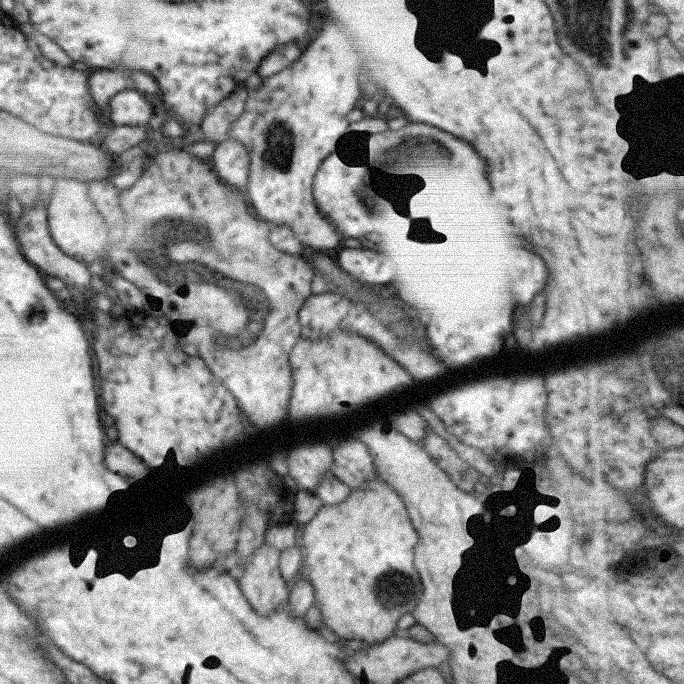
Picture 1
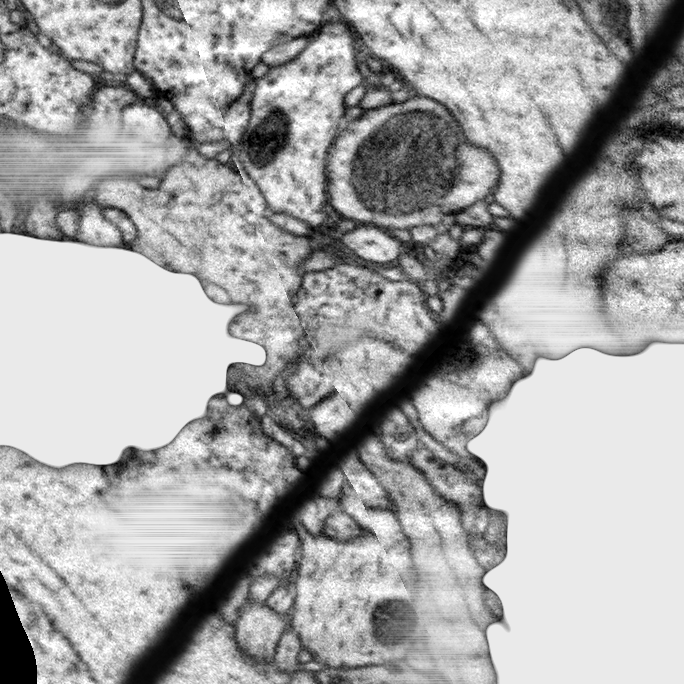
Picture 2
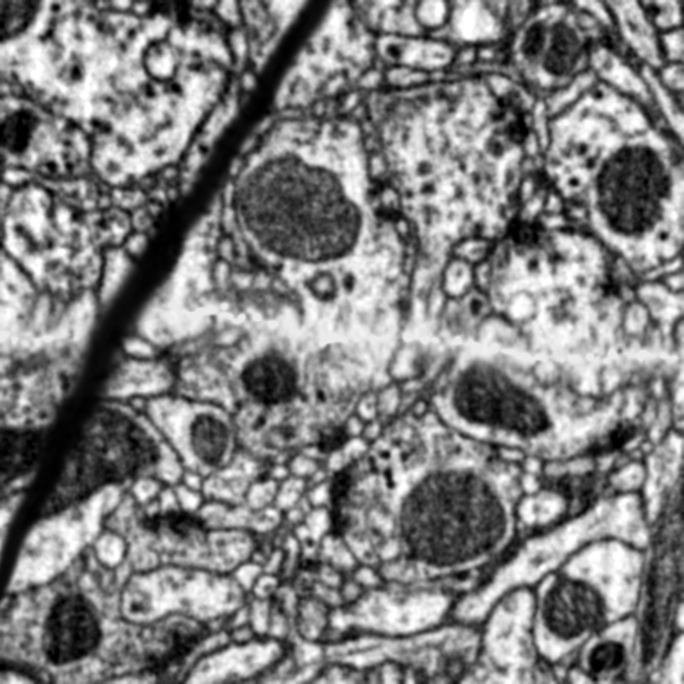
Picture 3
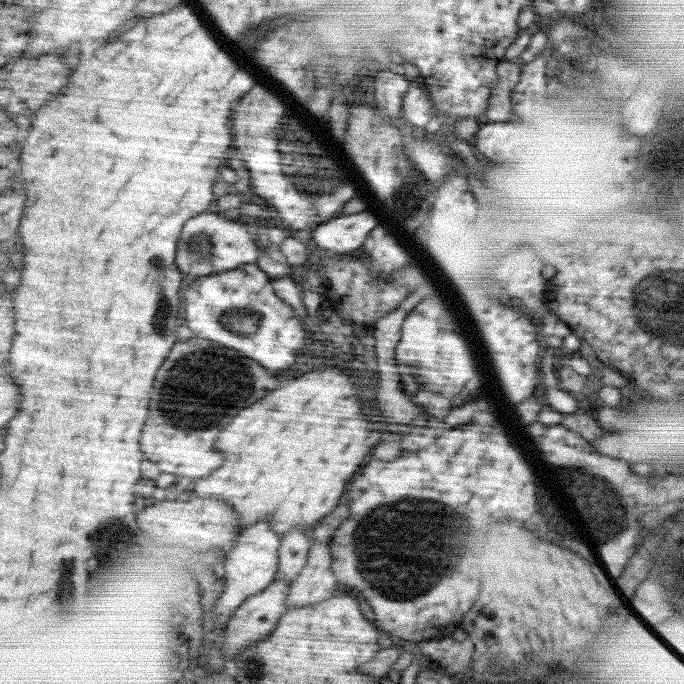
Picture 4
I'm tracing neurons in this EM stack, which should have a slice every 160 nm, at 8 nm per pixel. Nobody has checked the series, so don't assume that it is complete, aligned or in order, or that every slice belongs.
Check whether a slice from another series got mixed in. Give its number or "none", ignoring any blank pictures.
3

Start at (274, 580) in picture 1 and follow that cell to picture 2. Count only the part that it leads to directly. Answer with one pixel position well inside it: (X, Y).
(260, 624)

